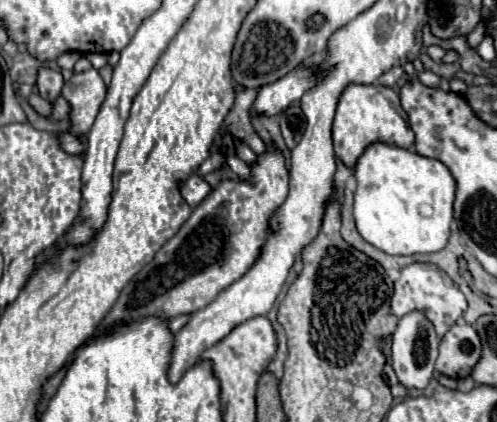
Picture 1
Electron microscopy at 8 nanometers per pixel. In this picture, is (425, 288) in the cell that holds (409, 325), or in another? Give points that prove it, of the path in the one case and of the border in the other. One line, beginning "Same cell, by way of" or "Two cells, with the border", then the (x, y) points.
Two cells, with the border (397, 319), (410, 315), (410, 312), (425, 312), (426, 318), (433, 324), (436, 334), (438, 335), (438, 338), (441, 339)

